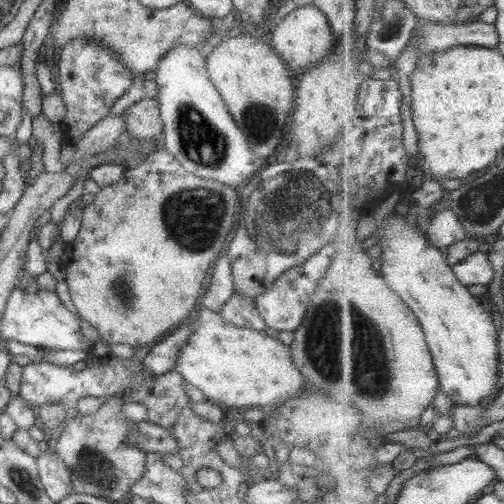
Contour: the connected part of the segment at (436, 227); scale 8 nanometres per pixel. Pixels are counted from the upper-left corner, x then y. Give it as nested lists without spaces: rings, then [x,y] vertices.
[[[454,210],[438,212],[427,235],[442,250],[467,238],[466,227]]]

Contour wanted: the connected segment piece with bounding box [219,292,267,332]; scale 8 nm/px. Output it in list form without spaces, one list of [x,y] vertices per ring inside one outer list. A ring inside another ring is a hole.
[[[240,292],[234,293],[219,313],[226,322],[230,322],[234,326],[248,327],[262,332],[267,328],[258,308],[256,308],[255,300],[246,298]]]

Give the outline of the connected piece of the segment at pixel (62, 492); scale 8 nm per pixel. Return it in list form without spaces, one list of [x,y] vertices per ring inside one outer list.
[[[53,449],[41,454],[37,459],[37,468],[39,480],[52,500],[58,503],[75,492],[70,470]]]

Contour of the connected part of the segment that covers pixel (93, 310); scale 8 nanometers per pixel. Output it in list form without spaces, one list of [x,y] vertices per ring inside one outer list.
[[[162,145],[149,154],[142,163],[138,163],[134,169],[125,170],[120,176],[118,182],[108,186],[101,187],[101,191],[95,196],[92,203],[83,208],[81,228],[78,236],[73,242],[67,245],[65,254],[69,257],[70,262],[66,266],[65,282],[69,287],[70,297],[74,307],[78,309],[78,314],[89,322],[100,336],[109,345],[112,344],[129,344],[133,348],[142,348],[143,346],[154,346],[169,332],[175,330],[183,323],[188,321],[188,316],[202,292],[202,284],[206,278],[206,270],[210,268],[212,262],[218,260],[221,254],[224,254],[224,242],[230,230],[234,228],[238,215],[238,194],[235,187],[206,178],[200,178],[190,171],[186,170]]]

